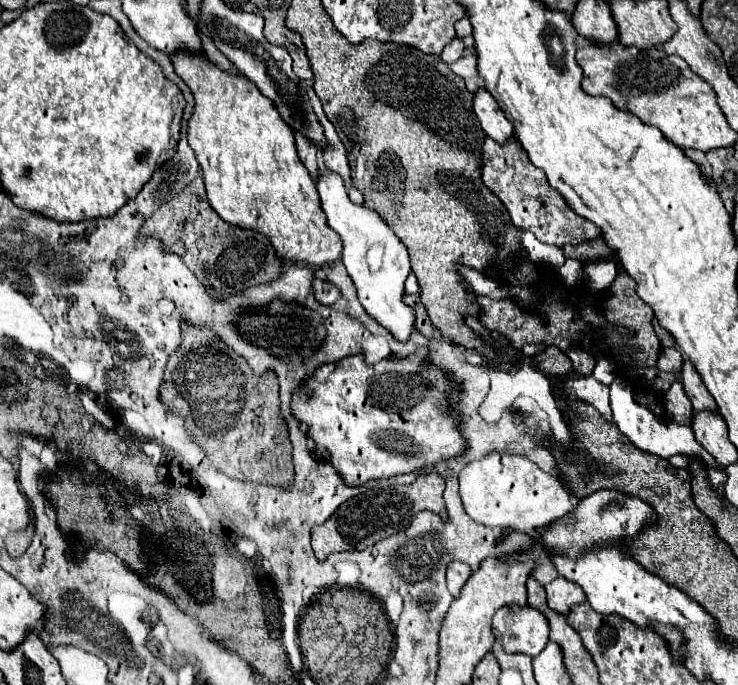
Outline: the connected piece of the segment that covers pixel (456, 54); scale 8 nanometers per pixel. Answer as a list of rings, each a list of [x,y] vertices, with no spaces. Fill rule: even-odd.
[[[454,38],[454,40],[442,50],[442,60],[444,60],[446,64],[452,64],[452,62],[456,62],[456,60],[462,56],[462,52],[464,52],[462,40],[460,40],[460,38]]]

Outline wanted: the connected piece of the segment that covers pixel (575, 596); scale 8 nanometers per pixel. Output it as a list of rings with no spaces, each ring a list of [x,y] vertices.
[[[558,576],[544,588],[548,594],[548,606],[560,614],[568,614],[574,604],[586,602],[580,586],[576,586],[574,582],[568,582],[564,576]]]

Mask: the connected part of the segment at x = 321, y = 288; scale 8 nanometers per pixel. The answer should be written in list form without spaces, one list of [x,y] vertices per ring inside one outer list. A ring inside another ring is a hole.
[[[314,280],[314,290],[316,290],[316,300],[322,302],[322,304],[334,304],[342,298],[342,292],[332,284],[332,282],[326,282],[326,280]]]

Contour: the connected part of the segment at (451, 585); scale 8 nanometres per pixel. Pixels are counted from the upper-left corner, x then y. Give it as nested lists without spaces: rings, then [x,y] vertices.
[[[450,562],[448,564],[448,572],[446,572],[446,580],[448,580],[448,590],[454,598],[460,596],[462,586],[466,584],[466,580],[472,576],[472,570],[464,564],[464,562]]]

